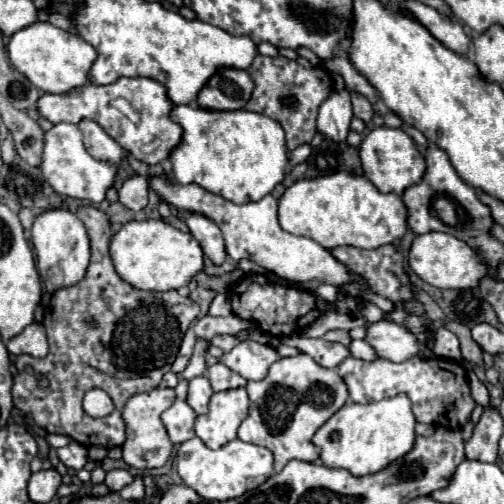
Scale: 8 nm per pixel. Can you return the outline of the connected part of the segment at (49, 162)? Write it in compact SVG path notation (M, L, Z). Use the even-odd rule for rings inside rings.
M54 124L46 134L44 134L44 150L42 150L42 162L40 162L40 172L46 178L46 182L64 196L72 196L78 200L86 200L92 204L98 204L106 198L106 190L112 186L114 176L116 176L116 166L104 164L100 160L94 160L88 150L84 148L82 142L82 132L78 130L76 124Z

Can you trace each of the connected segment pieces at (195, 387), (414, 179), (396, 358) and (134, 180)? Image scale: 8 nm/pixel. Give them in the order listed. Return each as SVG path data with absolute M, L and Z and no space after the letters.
M198 376L190 382L190 388L188 388L188 404L190 408L196 412L196 414L206 414L208 412L208 402L210 402L210 396L212 396L212 386L208 384L208 378L204 376Z
M388 126L372 128L364 136L364 140L362 140L360 148L358 148L358 154L360 154L364 176L380 192L402 194L404 188L408 188L408 184L418 184L420 176L424 176L424 156L416 148L414 140L400 128L388 128Z
M388 320L372 324L368 322L364 340L380 358L386 358L390 362L404 362L420 350L420 344L416 344L416 338L406 328L400 328L398 324L392 324Z
M140 174L130 176L130 178L120 186L120 190L118 190L118 200L120 200L126 208L130 208L130 210L134 210L134 212L142 210L142 208L148 204L148 178L144 178L144 176L140 176Z

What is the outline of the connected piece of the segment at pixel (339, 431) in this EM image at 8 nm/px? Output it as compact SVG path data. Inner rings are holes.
M400 394L380 402L356 404L346 402L318 432L312 442L322 450L322 462L328 468L348 468L354 476L366 476L380 472L390 462L398 460L414 446L414 414L410 410L408 396Z

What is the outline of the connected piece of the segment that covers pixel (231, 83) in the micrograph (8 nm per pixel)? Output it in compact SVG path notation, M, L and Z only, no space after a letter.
M218 68L198 92L198 106L212 110L242 110L250 100L254 82L246 70Z

